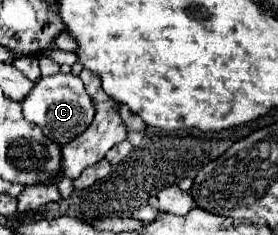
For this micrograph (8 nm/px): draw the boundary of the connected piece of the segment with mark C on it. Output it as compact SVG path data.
M57 73L53 77L41 77L35 83L35 87L27 93L21 105L23 105L23 115L35 125L39 125L43 133L51 141L57 141L59 145L65 145L77 135L81 135L95 117L95 107L83 87L83 81L71 73L69 77L63 73Z

